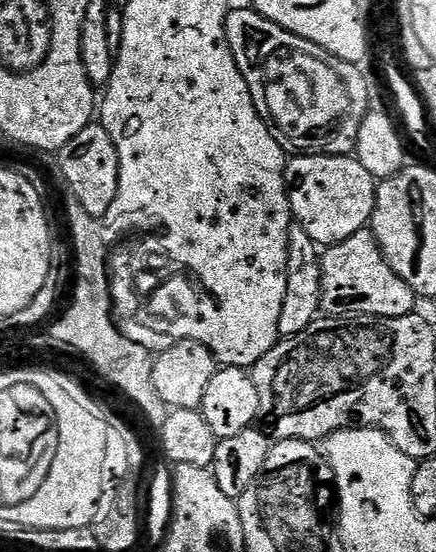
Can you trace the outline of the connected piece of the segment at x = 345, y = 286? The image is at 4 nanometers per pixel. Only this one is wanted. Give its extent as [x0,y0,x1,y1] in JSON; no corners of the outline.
[321,228,416,319]

